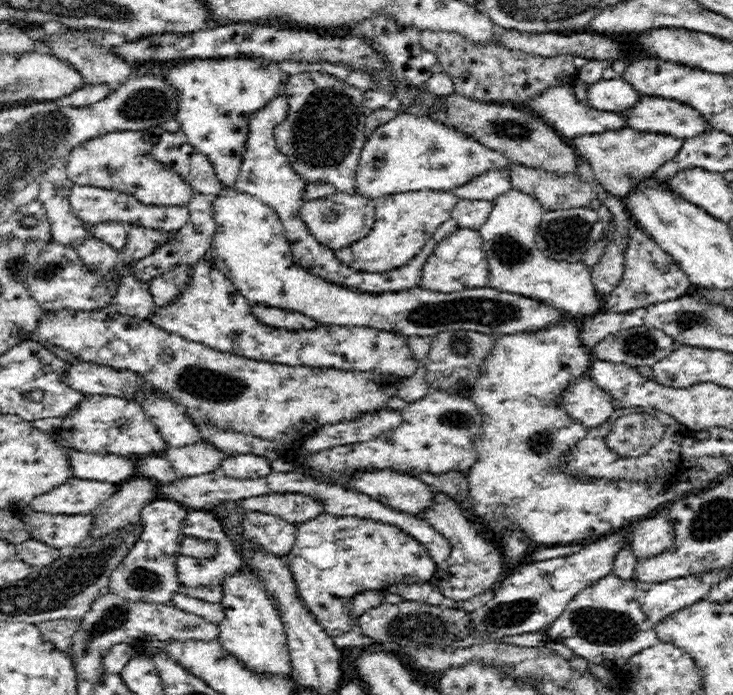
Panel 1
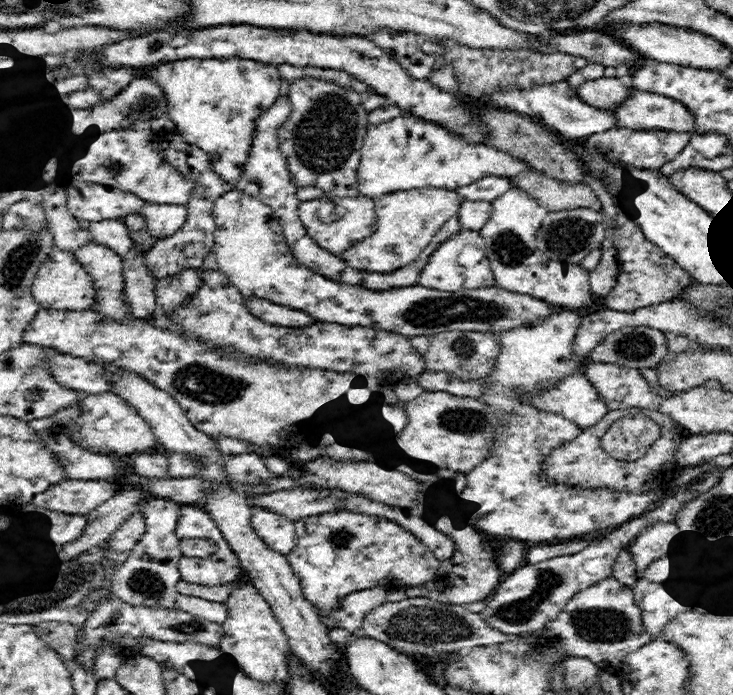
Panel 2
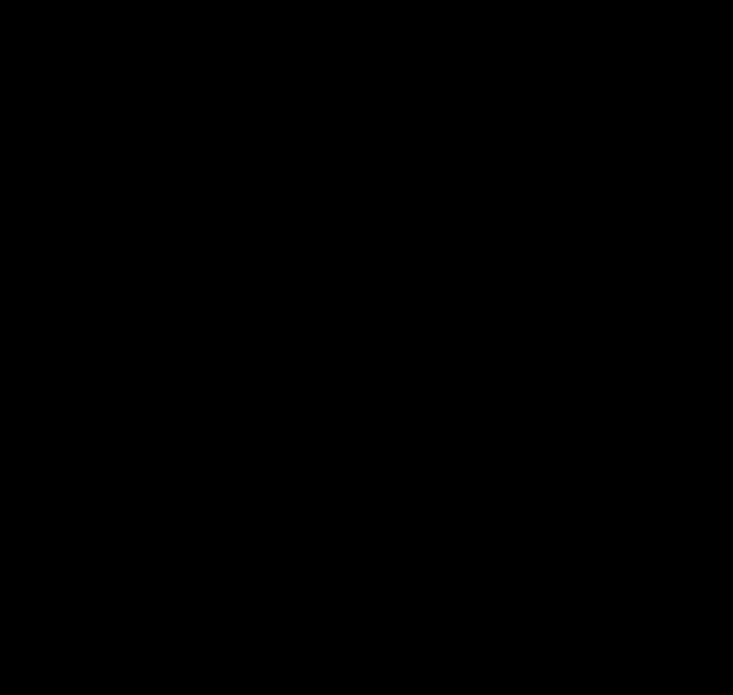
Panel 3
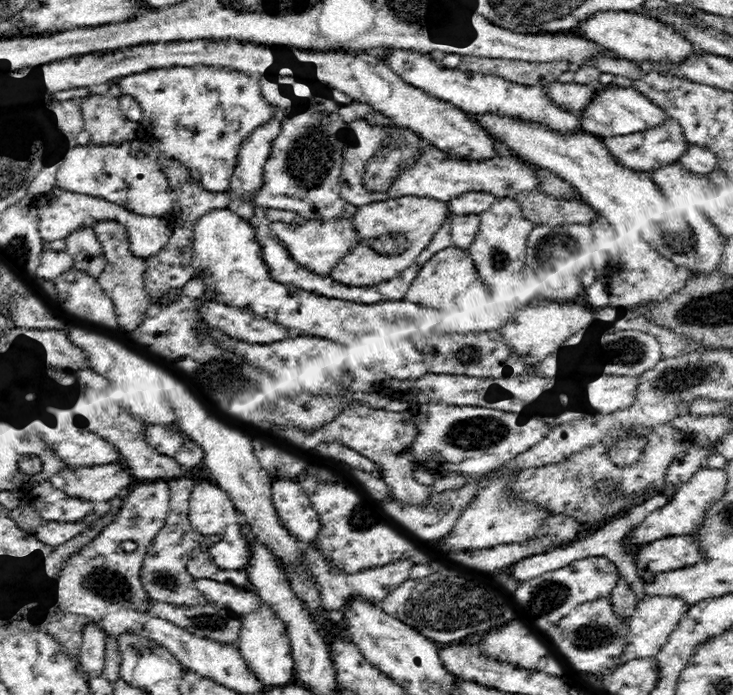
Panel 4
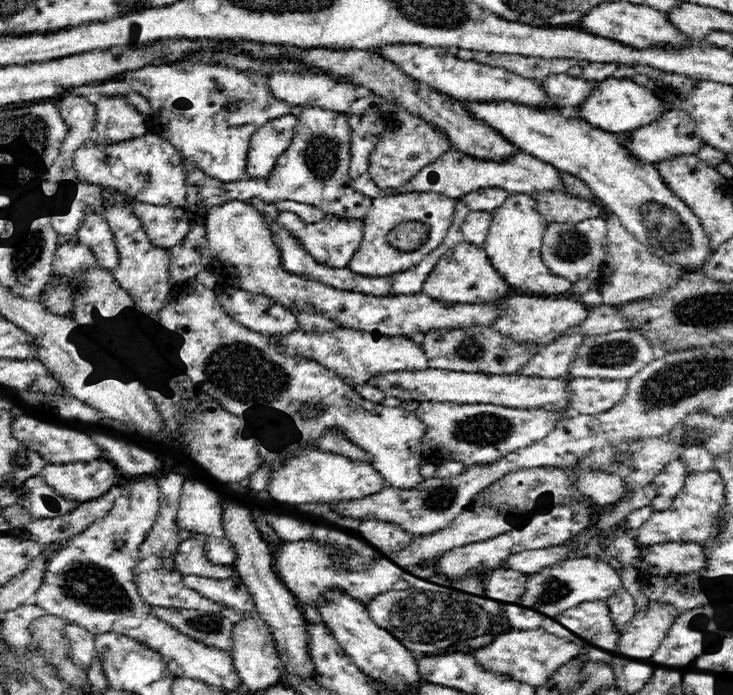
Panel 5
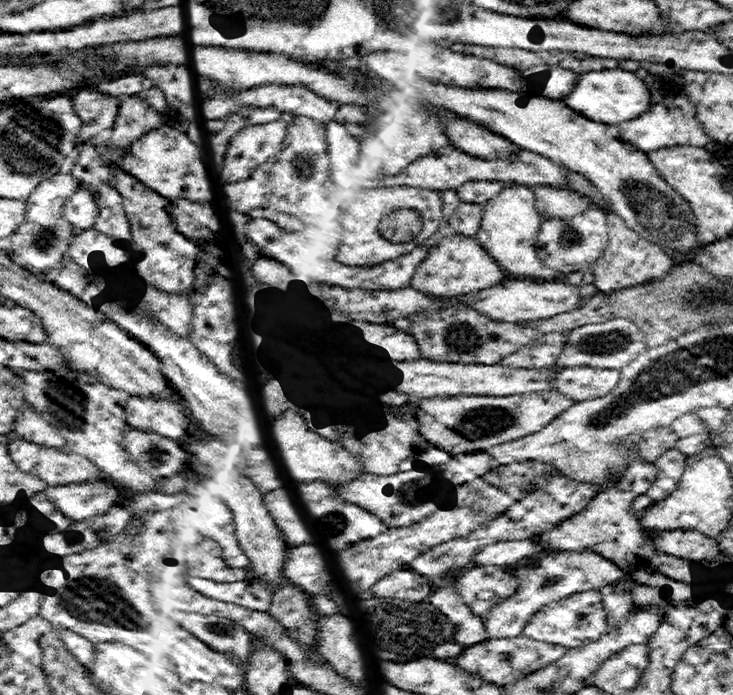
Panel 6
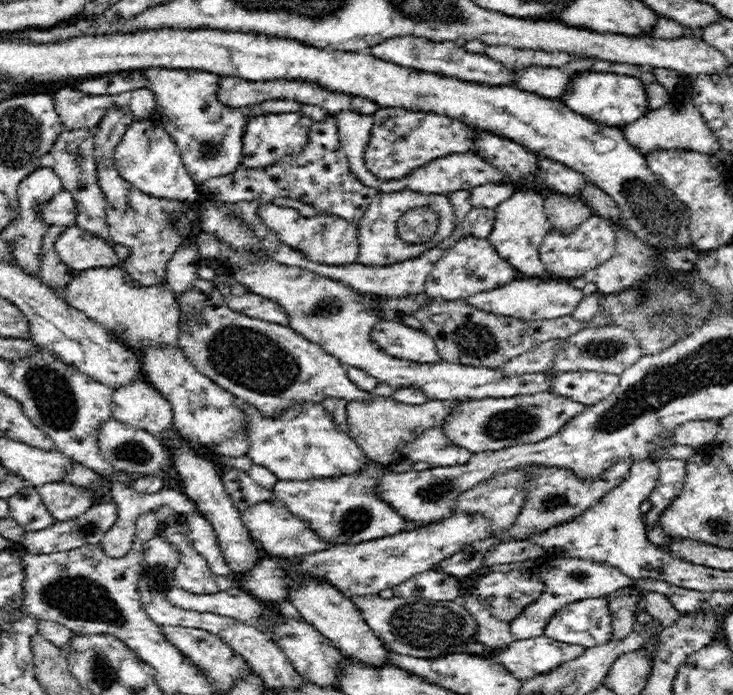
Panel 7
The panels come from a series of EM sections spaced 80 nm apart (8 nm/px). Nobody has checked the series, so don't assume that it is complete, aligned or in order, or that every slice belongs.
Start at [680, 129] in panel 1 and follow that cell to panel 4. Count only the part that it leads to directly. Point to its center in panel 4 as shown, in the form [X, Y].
[620, 111]

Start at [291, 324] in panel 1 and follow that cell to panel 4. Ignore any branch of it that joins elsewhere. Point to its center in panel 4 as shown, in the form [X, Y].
[240, 324]

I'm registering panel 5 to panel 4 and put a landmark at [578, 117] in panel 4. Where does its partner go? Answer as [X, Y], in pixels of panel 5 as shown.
[588, 113]

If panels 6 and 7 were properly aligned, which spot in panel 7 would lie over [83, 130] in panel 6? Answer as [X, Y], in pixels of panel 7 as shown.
[67, 128]

